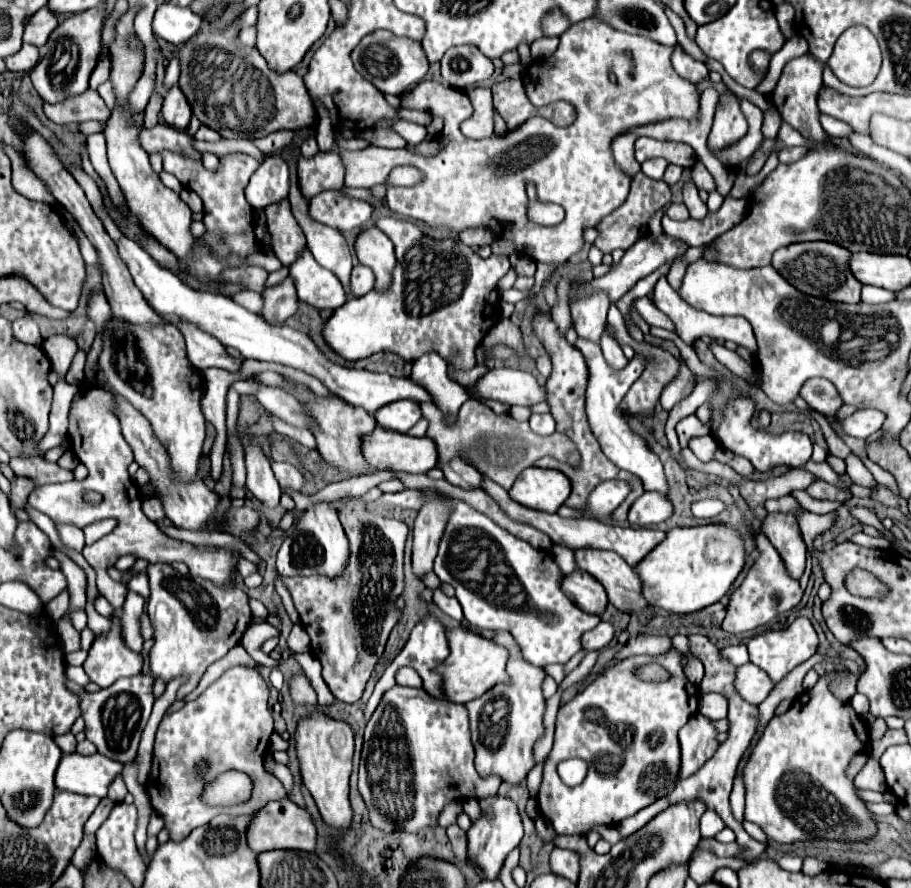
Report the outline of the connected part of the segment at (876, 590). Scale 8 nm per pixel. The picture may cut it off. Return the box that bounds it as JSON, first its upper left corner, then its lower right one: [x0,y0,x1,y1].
[846,570,886,596]

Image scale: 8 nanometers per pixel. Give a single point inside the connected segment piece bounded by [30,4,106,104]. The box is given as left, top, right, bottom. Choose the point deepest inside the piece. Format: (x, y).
(81, 32)

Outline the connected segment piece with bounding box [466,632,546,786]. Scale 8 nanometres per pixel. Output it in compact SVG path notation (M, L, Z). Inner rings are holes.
M496 632L494 640L508 648L510 660L508 660L508 674L510 684L498 684L498 688L492 688L486 692L486 696L480 696L478 700L472 700L466 704L468 716L470 716L470 732L472 732L472 744L476 750L476 770L480 776L500 776L502 782L508 786L518 786L522 780L526 780L528 772L534 768L534 744L544 736L544 712L546 712L546 698L542 696L542 682L546 678L546 672L542 668L536 668L532 664L526 664L522 660L522 654L518 652L518 646L514 644L514 638L508 632ZM506 710L506 736L502 740L500 748L492 748L492 736L494 736L494 720L496 712Z

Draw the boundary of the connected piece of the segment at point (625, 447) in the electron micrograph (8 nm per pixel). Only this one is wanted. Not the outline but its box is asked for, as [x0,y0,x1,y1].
[576,340,670,496]

